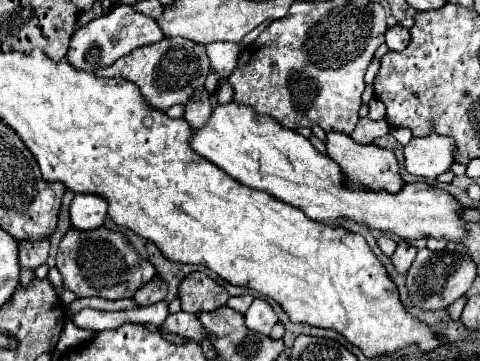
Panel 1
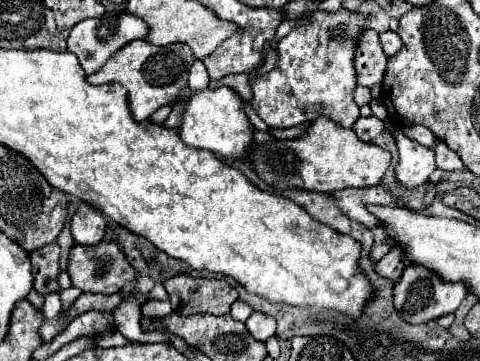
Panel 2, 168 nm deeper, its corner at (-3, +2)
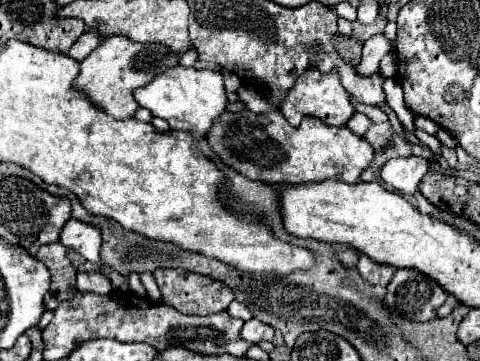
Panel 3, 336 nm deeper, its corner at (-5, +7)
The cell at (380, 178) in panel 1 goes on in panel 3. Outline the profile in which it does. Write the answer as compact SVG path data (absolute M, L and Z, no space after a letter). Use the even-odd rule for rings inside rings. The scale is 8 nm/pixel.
M248 109L242 113L230 113L226 111L210 129L208 143L212 151L230 167L240 171L244 177L262 181L268 185L300 185L300 183L320 183L326 179L336 179L344 183L358 183L362 171L370 165L370 159L374 159L374 149L368 145L366 139L354 135L348 127L328 127L324 121L316 117L304 117L298 127L288 125L288 121L282 117L280 111L272 111L266 115L256 115Z

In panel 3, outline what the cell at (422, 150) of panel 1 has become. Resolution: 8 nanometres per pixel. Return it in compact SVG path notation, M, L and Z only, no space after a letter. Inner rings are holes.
M410 155L410 157L390 159L382 167L380 177L386 185L394 187L400 193L414 193L426 171L428 171L428 159Z

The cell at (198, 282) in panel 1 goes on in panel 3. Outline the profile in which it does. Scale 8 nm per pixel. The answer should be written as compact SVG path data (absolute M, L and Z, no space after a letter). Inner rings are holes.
M156 269L154 279L162 291L162 301L166 305L172 305L184 315L212 315L226 311L228 305L234 299L234 291L224 285L222 281L214 281L212 277L200 275L200 273L190 273L184 269Z

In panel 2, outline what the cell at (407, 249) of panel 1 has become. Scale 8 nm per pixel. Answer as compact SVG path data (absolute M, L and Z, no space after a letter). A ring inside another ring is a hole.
M394 246L380 262L376 262L376 266L374 266L376 274L380 274L382 278L388 278L388 280L394 280L396 282L400 278L402 270L404 270L404 262L402 262L400 256L402 256L400 248Z

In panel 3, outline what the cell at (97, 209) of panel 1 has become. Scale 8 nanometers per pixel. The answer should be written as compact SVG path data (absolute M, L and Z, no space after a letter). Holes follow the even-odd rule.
M70 219L64 227L62 227L62 233L60 233L60 241L68 247L68 249L74 249L78 251L86 261L90 263L96 263L96 259L100 259L100 245L102 245L102 235L100 235L100 229L90 225L90 223L84 223L84 221L78 221L78 219Z

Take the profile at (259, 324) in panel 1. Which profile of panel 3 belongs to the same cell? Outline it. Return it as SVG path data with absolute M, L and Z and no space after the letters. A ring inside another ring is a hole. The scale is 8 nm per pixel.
M254 317L254 319L250 319L250 321L244 323L244 327L242 327L242 337L244 337L246 341L250 341L250 343L260 343L262 339L264 339L264 341L272 341L274 329Z

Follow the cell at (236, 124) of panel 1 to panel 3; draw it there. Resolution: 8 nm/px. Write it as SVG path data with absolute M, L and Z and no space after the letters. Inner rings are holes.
M180 65L158 75L150 85L136 89L134 97L138 105L150 109L154 117L168 121L170 129L190 131L198 137L208 137L214 121L226 111L226 105L228 105L222 73L216 73L210 69L202 69L202 71L186 69Z

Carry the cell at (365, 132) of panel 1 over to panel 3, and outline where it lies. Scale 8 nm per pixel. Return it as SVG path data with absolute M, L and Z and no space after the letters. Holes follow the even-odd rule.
M354 113L352 119L346 123L346 127L350 127L352 133L356 133L358 137L364 137L366 129L370 129L370 125L372 125L372 121L364 113Z

